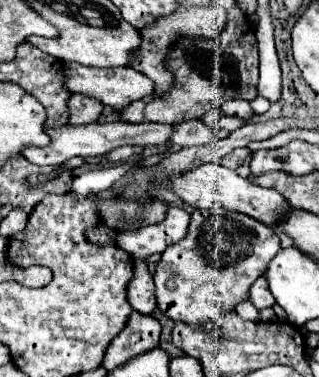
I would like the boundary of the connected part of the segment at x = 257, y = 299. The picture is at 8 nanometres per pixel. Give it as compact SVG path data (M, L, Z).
M259 277L253 287L251 287L251 303L257 307L257 309L265 309L265 307L273 307L275 305L275 299L269 291L269 285L267 285L267 279L265 277Z

